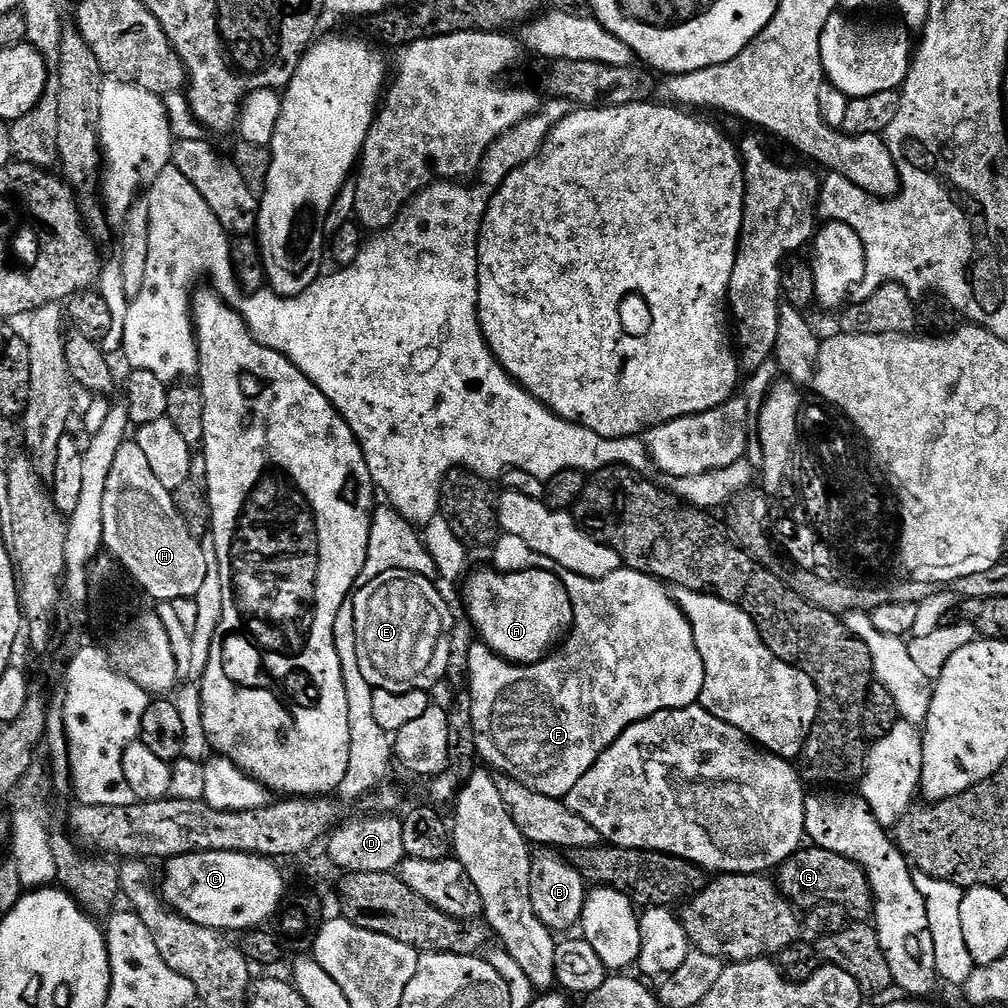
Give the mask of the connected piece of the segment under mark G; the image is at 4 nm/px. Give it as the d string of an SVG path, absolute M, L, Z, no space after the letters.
M815 846L801 847L800 851L780 865L774 880L781 894L797 909L809 910L818 904L841 905L850 910L851 919L852 916L856 920L873 919L874 899L868 876L853 860L842 854Z

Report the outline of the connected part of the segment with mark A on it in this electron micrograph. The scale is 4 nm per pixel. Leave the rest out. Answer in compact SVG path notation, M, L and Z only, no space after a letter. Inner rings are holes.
M485 566L463 581L464 608L479 639L489 650L513 664L536 664L572 631L572 603L556 572L541 568L498 572Z

